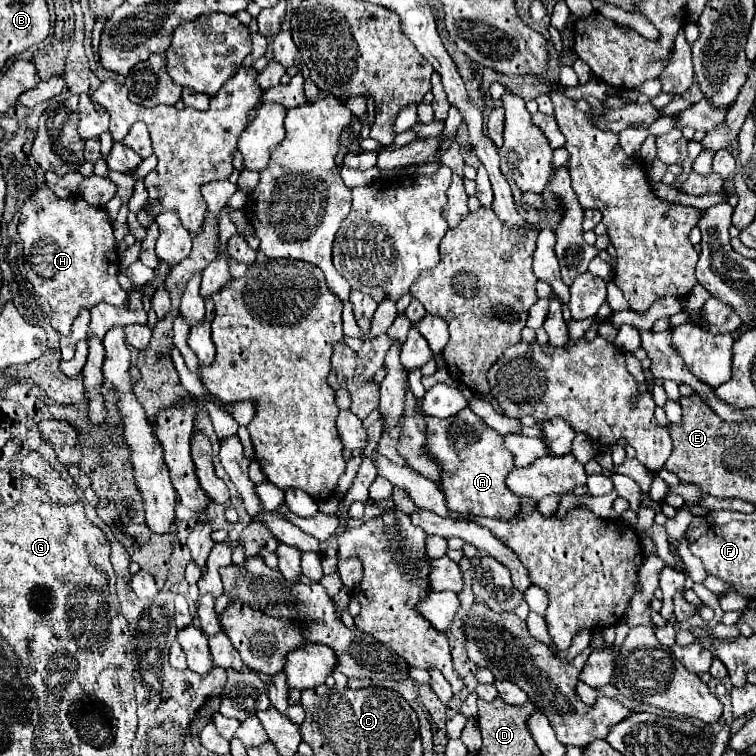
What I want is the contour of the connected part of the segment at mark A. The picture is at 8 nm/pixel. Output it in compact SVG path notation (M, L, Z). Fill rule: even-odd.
M469 407L467 409L463 409L463 411L459 411L457 415L453 415L453 417L447 417L447 419L437 419L437 417L427 417L427 415L423 415L425 417L425 421L427 421L427 431L425 431L425 451L433 457L433 461L437 461L437 465L439 465L439 469L441 469L441 479L439 479L439 489L441 489L441 493L445 493L445 501L447 501L447 509L449 509L449 513L451 515L455 515L455 519L459 519L459 521L473 521L473 519L477 519L477 517L491 517L491 519L501 519L501 521L509 521L509 519L513 519L513 517L517 517L519 513L521 513L521 497L519 495L515 495L511 489L507 489L507 485L505 485L505 477L513 471L513 453L509 453L507 449L505 449L505 439L503 439L503 435L499 435L495 429L491 429L491 427L487 427Z

